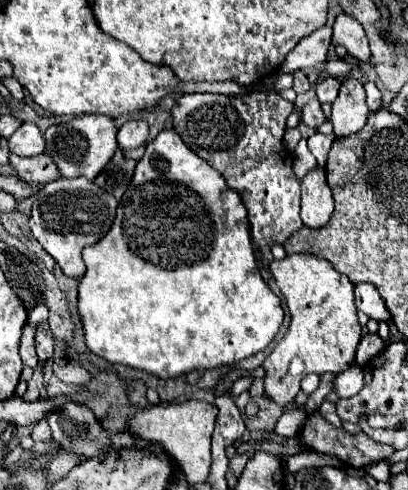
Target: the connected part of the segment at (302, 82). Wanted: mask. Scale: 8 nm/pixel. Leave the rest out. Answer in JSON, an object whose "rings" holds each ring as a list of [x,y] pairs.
{"rings":[[[295,71],[295,83],[293,83],[293,91],[295,93],[307,93],[309,91],[309,79],[307,79],[307,75],[303,73],[303,71]]]}

